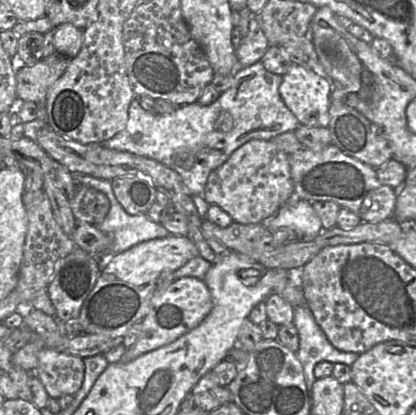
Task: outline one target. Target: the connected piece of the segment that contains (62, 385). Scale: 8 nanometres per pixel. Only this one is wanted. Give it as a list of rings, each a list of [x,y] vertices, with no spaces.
[[[44,347],[38,353],[34,374],[40,379],[49,397],[74,395],[84,380],[83,358]]]

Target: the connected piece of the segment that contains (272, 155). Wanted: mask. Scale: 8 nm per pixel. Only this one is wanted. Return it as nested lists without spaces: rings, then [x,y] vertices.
[[[250,140],[209,174],[203,198],[208,204],[218,205],[234,222],[256,224],[267,221],[294,198],[289,155],[271,140]]]

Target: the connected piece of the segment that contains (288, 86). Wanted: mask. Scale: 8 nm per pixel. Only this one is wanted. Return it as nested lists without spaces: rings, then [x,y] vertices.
[[[292,64],[282,76],[279,94],[300,124],[328,127],[332,89],[331,81],[323,73]]]

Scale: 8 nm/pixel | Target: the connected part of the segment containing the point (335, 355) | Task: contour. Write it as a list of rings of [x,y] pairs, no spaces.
[[[307,304],[293,307],[293,324],[299,335],[297,358],[302,364],[307,390],[311,391],[316,380],[314,367],[322,361],[343,363],[351,367],[360,354],[336,349],[314,319]]]

